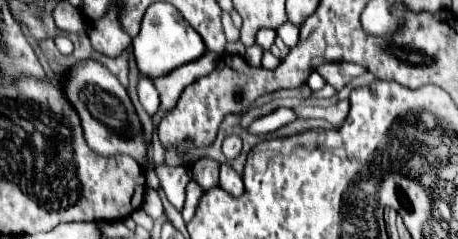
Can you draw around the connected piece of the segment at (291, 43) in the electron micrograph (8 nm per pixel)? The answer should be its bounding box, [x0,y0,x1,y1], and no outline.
[277,23,299,47]

